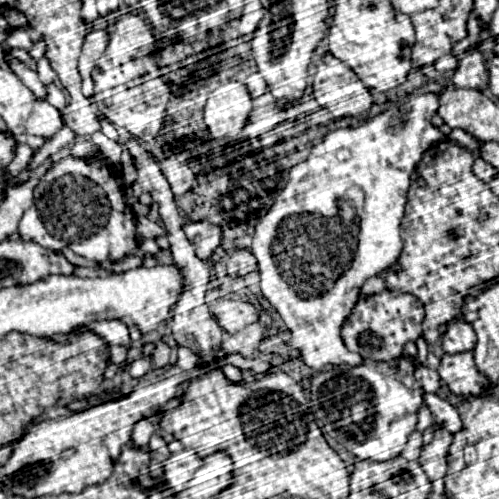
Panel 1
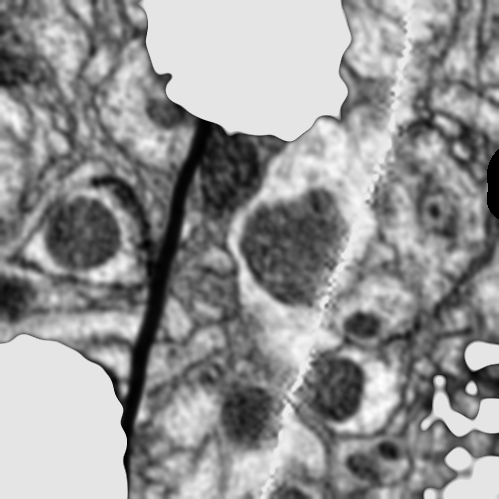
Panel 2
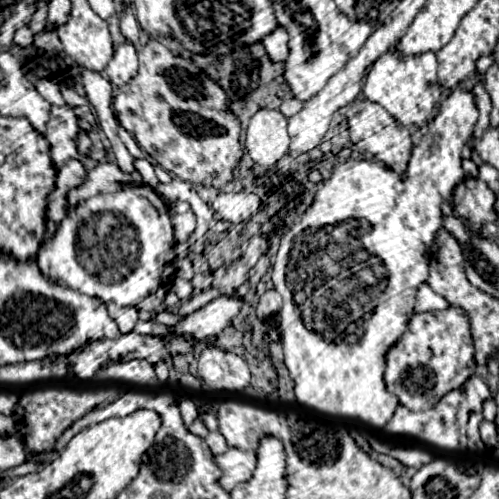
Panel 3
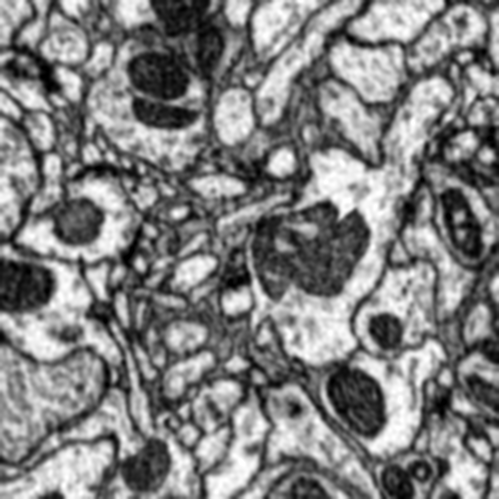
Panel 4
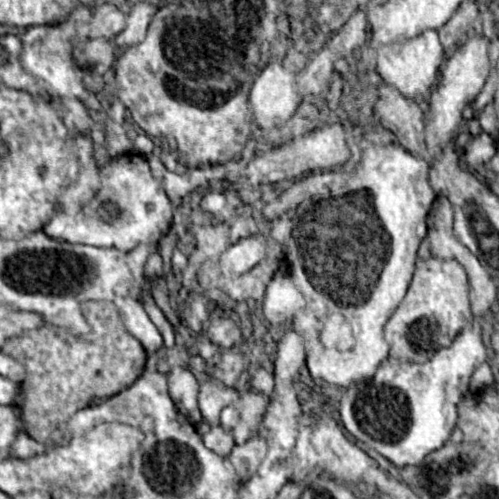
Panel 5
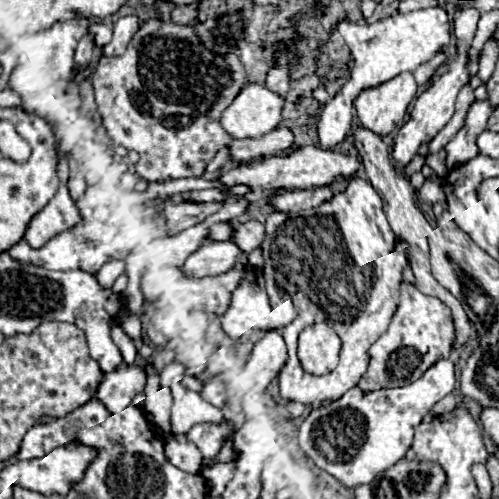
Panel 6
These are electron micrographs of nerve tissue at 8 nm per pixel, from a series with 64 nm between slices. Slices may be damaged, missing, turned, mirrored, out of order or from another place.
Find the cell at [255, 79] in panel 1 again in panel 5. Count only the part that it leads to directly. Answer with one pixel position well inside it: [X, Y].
[295, 60]

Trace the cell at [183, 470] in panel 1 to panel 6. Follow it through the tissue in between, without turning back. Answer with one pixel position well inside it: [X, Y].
[217, 477]

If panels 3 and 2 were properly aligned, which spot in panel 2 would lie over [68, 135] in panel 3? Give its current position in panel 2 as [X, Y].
[49, 139]

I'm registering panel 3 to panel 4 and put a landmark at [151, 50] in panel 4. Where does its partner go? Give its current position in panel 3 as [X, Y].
[178, 55]

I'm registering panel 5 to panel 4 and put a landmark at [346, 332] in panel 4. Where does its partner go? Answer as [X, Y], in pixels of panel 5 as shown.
[374, 342]

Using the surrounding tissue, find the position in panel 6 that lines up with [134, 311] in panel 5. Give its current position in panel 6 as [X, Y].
[94, 333]

